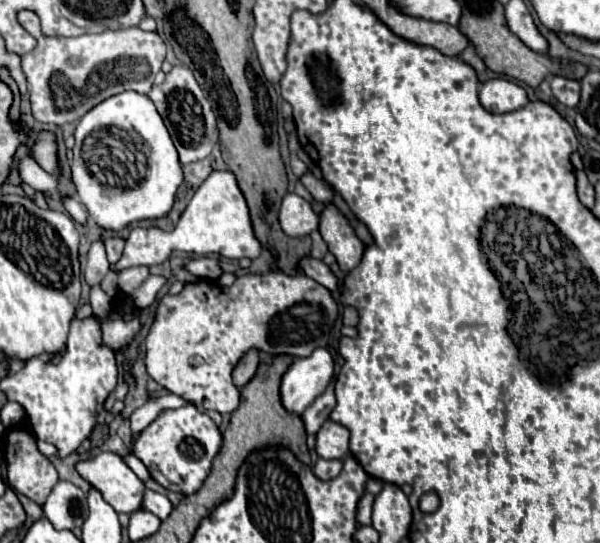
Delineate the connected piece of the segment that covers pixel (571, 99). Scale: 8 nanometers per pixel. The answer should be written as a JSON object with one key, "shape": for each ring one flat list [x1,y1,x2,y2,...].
{"shape":[[553,77,551,79,551,91,555,99,567,107,577,107,579,103,579,93,581,85,575,79,565,79,565,77]]}

